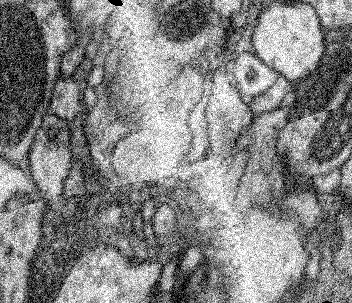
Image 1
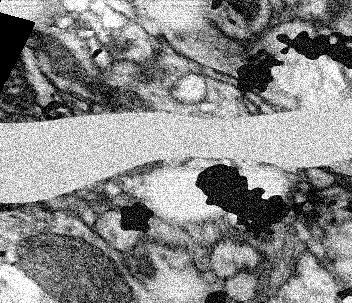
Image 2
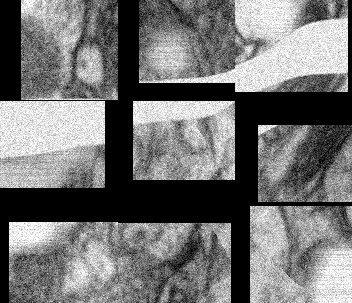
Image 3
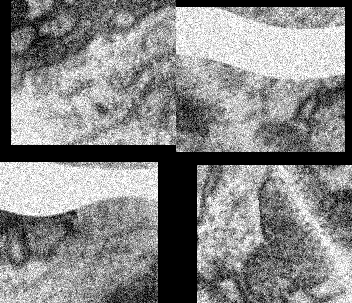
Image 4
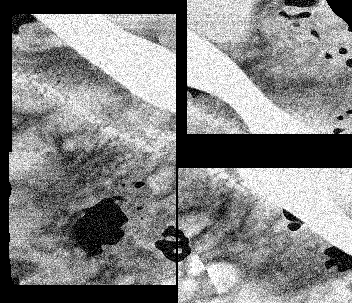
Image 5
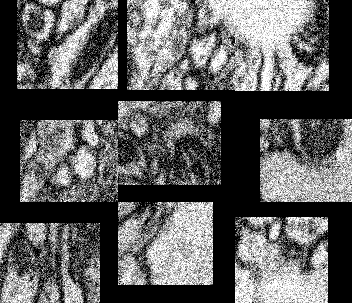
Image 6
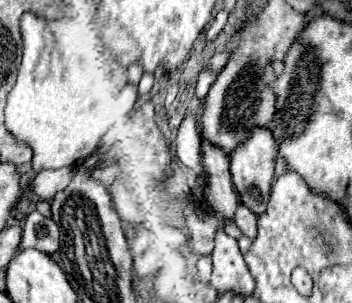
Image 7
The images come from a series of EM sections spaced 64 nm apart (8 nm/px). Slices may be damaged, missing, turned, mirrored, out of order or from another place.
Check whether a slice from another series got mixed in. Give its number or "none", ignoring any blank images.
4

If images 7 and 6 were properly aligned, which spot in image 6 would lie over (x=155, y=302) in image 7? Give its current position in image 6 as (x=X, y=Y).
(x=135, y=143)

